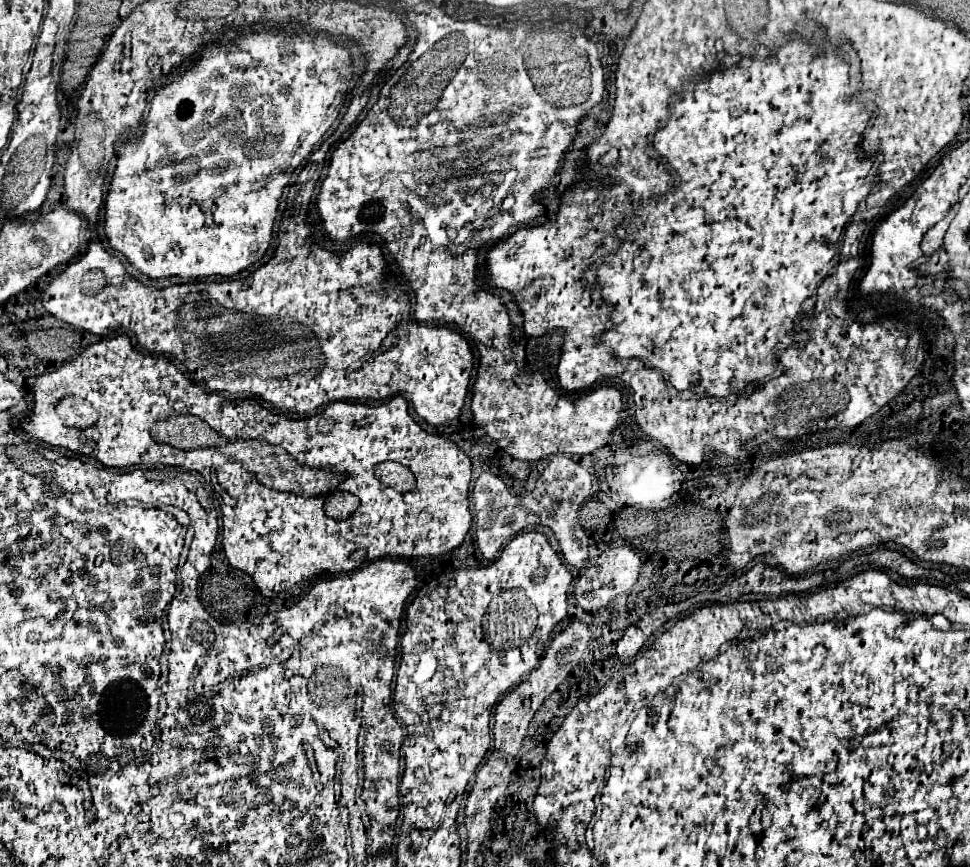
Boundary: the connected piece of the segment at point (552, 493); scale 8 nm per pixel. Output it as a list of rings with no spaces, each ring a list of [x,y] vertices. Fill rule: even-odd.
[[[553,457],[553,461],[545,467],[541,479],[537,481],[531,495],[515,497],[509,493],[505,483],[493,475],[493,473],[481,473],[475,481],[473,489],[476,542],[483,559],[495,559],[495,555],[501,551],[501,547],[519,531],[527,529],[529,525],[543,525],[549,527],[554,533],[567,533],[567,523],[573,527],[573,539],[579,535],[578,512],[580,507],[589,501],[591,497],[591,473],[581,467],[579,463],[573,463],[569,457]]]

